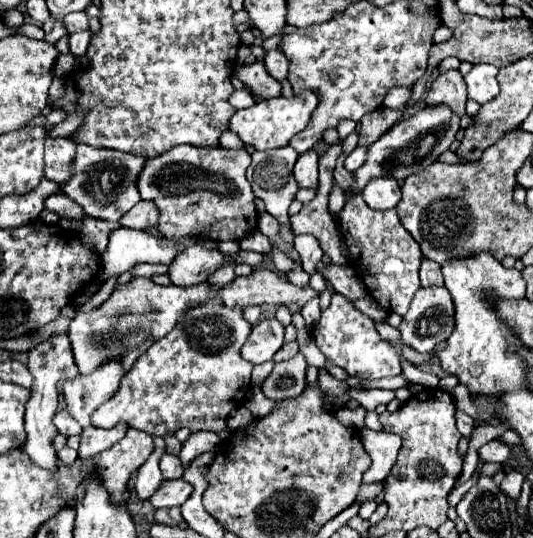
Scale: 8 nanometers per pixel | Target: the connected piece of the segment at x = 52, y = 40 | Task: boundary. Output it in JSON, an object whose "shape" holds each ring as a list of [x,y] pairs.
{"shape":[[[51,17],[47,23],[43,23],[43,31],[45,31],[45,43],[49,43],[49,45],[55,45],[61,37],[67,35],[63,21],[59,19],[59,23],[55,23],[55,17]]]}

